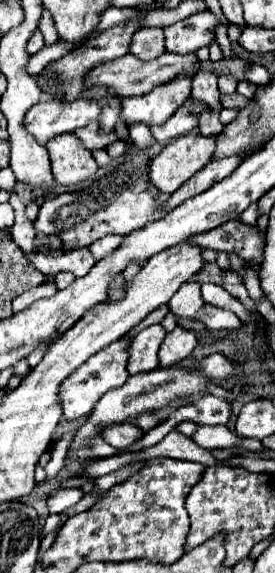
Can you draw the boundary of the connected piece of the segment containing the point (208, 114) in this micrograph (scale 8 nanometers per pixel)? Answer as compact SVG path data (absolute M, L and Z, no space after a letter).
M204 104L204 108L200 108L200 132L202 134L216 134L216 132L222 132L222 124L218 120L218 114L210 110L208 104Z

